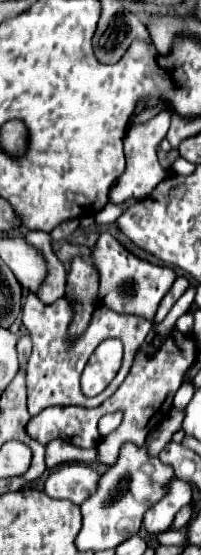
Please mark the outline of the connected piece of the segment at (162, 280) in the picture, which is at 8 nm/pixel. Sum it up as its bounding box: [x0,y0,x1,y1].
[91,233,175,321]

